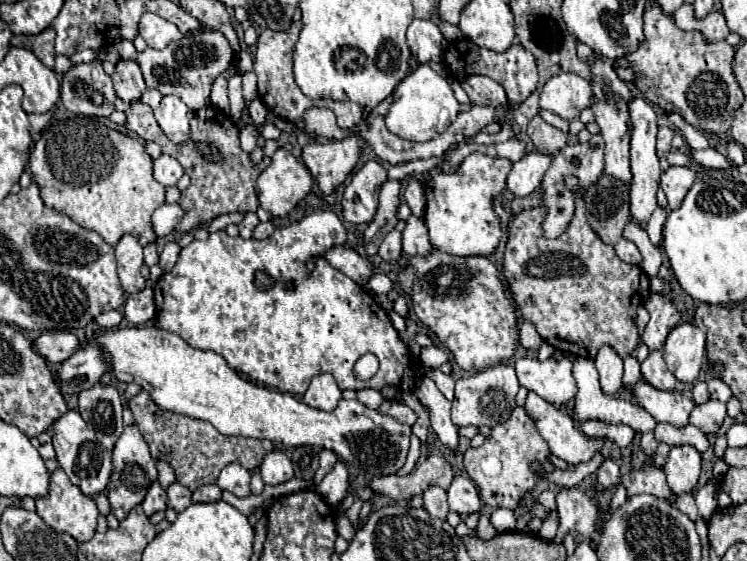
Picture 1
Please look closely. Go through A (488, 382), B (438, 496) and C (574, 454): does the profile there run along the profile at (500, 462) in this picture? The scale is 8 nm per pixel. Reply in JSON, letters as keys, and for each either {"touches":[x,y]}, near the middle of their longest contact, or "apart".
{"A":{"touches":[507,419]},"B":"apart","C":{"touches":[538,430]}}

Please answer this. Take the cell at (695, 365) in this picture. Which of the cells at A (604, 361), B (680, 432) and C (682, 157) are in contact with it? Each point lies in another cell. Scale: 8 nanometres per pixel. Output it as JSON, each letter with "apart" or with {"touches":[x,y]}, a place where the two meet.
{"A":"apart","B":"apart","C":"apart"}

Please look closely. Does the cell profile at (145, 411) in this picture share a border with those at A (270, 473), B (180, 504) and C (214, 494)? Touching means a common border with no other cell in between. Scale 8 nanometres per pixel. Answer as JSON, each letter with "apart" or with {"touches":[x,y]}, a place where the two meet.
{"A":{"touches":[263,457]},"B":{"touches":[184,485]},"C":{"touches":[203,485]}}

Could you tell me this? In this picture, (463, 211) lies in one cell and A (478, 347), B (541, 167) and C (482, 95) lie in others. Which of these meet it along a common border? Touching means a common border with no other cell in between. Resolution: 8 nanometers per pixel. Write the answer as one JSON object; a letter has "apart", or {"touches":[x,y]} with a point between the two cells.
{"A":{"touches":[458,255]},"B":{"touches":[509,173]},"C":"apart"}

